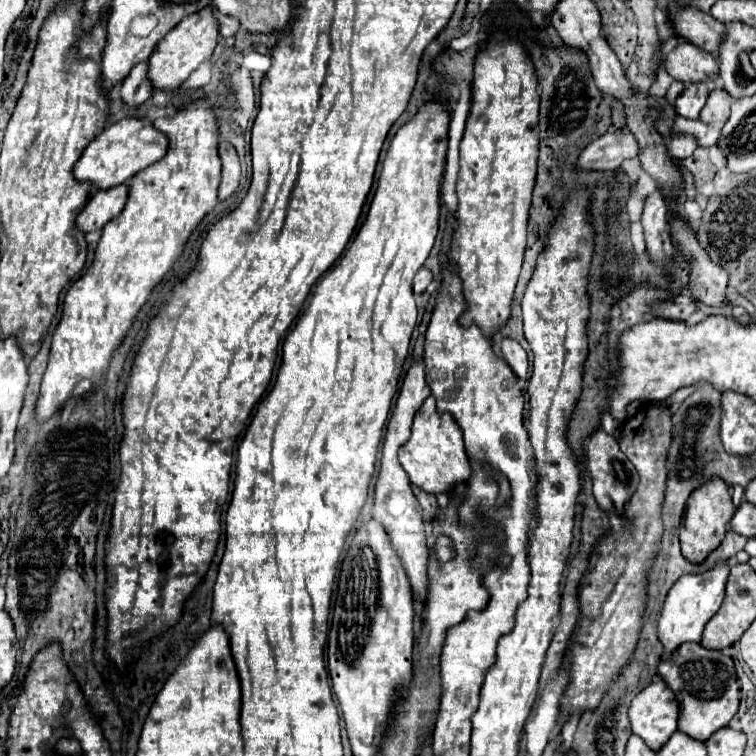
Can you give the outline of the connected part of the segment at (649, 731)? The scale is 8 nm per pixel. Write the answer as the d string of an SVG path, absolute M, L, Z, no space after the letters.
M663 680L651 682L629 706L633 734L643 738L643 742L655 752L659 752L677 730L677 716L679 706L675 694L671 694Z

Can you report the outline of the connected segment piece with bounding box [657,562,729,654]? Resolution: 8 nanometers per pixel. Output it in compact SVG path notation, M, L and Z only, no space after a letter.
M729 562L717 564L713 570L703 572L703 574L687 574L681 576L673 588L669 590L659 624L657 624L657 636L659 642L663 644L667 654L673 654L683 642L701 642L701 632L705 624L715 616L719 610L723 596L725 596L725 582L729 576Z

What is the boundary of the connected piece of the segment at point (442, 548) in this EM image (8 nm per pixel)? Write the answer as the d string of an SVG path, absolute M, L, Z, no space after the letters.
M439 536L437 544L435 544L435 550L437 550L437 556L441 562L447 562L451 556L453 556L453 542L445 536Z

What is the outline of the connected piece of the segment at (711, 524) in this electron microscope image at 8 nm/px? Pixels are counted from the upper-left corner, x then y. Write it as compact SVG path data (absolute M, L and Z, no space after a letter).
M719 478L699 486L687 500L685 518L681 526L681 552L683 556L693 564L703 564L705 558L721 544L721 540L727 534L727 524L735 514L735 506L731 502L731 492L725 482L719 482Z

